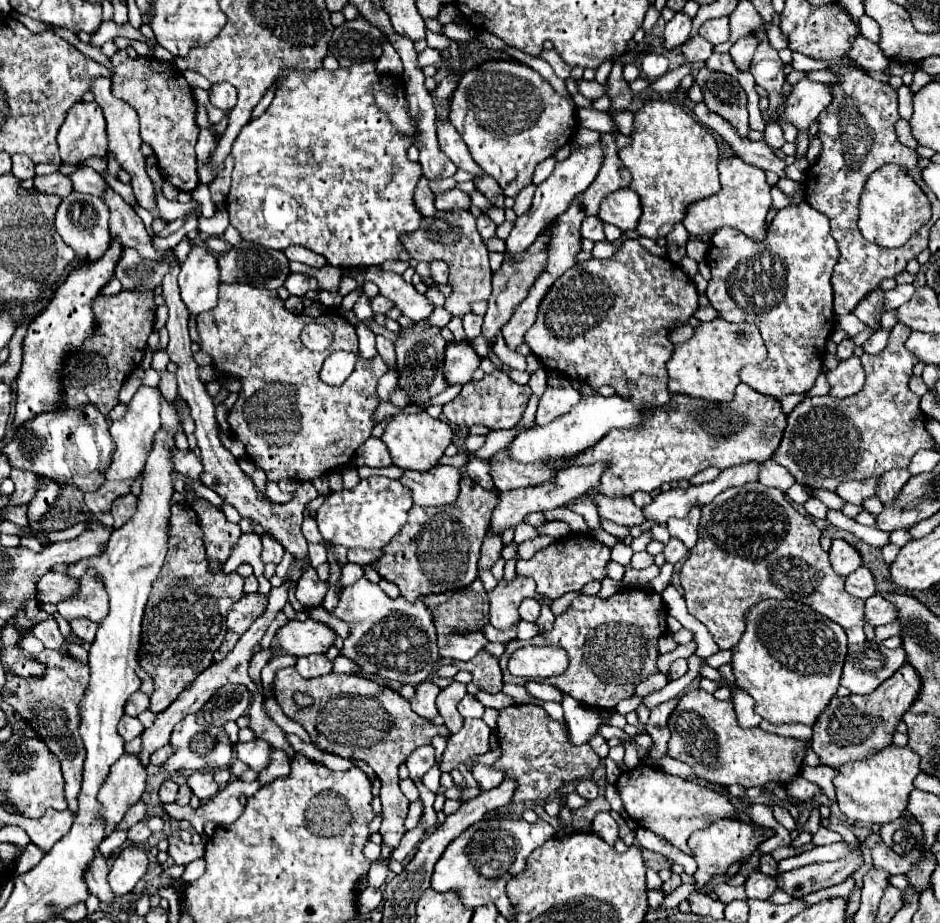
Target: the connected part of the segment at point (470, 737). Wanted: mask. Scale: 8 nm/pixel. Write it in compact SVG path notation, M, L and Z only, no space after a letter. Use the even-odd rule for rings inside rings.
M464 720L462 730L448 740L442 756L442 772L450 772L460 762L468 764L472 756L488 752L488 738L490 728L482 720Z

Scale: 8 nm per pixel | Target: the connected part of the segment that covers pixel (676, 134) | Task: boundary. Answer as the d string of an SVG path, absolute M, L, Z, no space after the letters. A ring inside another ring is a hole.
M674 102L644 104L644 108L636 112L634 126L632 144L620 150L620 160L632 172L630 188L642 202L642 216L636 232L658 240L668 236L676 222L684 220L686 206L720 190L718 146L714 136Z

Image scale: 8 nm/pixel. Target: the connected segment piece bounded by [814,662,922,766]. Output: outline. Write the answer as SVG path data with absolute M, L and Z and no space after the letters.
M906 662L868 696L834 696L830 700L830 706L826 708L826 714L822 714L822 718L818 718L818 722L814 724L814 752L818 754L820 762L826 766L842 766L846 762L866 760L890 746L898 722L902 720L904 712L916 702L920 690L922 680L916 668Z

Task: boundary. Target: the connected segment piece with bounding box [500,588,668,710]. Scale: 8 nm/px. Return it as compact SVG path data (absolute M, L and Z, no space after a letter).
M620 590L614 596L602 600L598 596L582 596L576 598L566 612L562 612L550 634L536 636L530 642L538 646L560 646L566 650L570 664L566 672L550 678L522 678L512 676L508 672L508 660L514 650L522 646L520 640L508 642L504 654L500 656L500 668L504 674L504 682L524 684L528 680L536 680L540 684L552 684L568 694L572 694L578 702L610 710L620 700L630 698L638 682L658 672L658 638L666 632L666 608L662 596L652 590Z

